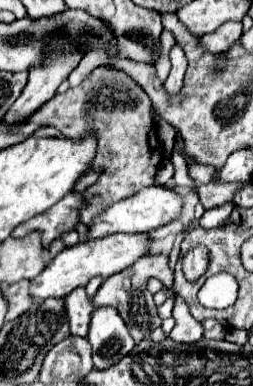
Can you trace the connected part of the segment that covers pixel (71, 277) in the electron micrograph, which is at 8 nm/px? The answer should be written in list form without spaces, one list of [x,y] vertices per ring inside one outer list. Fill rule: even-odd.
[[[116,233],[110,237],[76,243],[74,247],[68,247],[62,253],[58,253],[50,261],[50,265],[46,265],[46,269],[34,281],[30,281],[30,297],[34,297],[34,301],[44,301],[46,297],[66,297],[72,289],[84,287],[92,277],[106,279],[130,267],[136,259],[148,253],[148,247],[150,247],[150,239],[146,237],[146,233],[136,233],[136,235]],[[98,273],[108,273],[108,275],[98,275]]]

